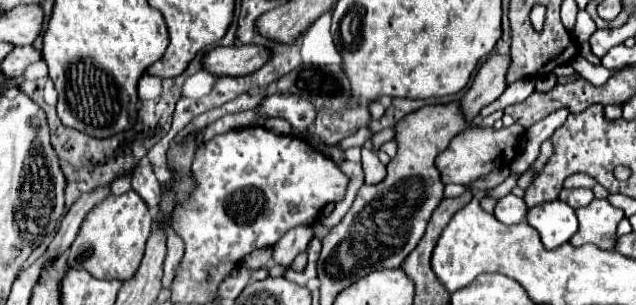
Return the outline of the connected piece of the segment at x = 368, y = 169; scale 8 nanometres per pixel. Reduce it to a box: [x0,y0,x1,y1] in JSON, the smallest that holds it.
[361,147,385,183]

